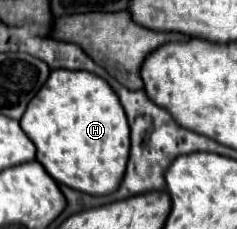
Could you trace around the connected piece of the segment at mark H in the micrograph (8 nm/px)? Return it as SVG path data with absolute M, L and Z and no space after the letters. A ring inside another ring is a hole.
M52 70L38 96L30 100L20 126L36 146L36 160L60 184L102 196L112 194L126 172L130 130L114 90L84 70Z

